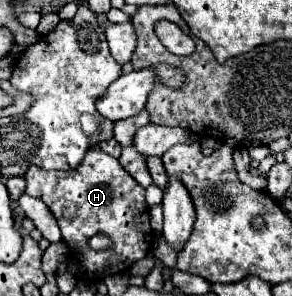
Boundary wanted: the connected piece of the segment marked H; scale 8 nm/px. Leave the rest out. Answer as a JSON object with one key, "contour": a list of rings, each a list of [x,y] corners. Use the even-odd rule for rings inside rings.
{"contour":[[[98,146],[90,148],[84,160],[68,170],[42,170],[30,166],[26,172],[26,194],[40,198],[50,212],[56,216],[62,238],[82,246],[82,258],[78,260],[78,272],[90,272],[100,280],[118,272],[130,270],[130,266],[144,258],[146,252],[152,248],[152,228],[150,216],[144,202],[144,188],[120,166],[120,162]],[[92,236],[108,236],[112,246],[106,250],[92,250],[84,248],[88,238]]]}

